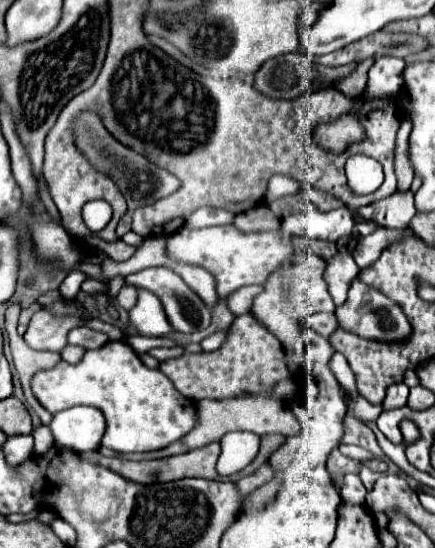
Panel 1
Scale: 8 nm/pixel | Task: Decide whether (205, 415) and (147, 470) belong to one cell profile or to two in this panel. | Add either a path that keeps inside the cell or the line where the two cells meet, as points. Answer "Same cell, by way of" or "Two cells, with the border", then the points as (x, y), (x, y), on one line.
Two cells, with the border (154, 459), (187, 453), (192, 449), (209, 445), (214, 441), (220, 442)

